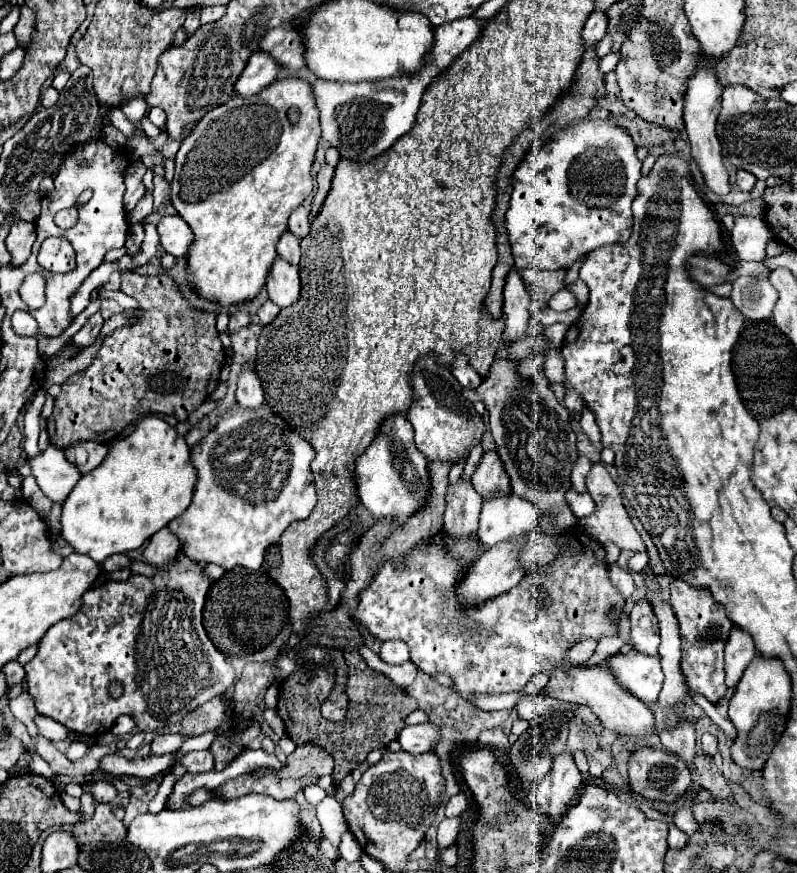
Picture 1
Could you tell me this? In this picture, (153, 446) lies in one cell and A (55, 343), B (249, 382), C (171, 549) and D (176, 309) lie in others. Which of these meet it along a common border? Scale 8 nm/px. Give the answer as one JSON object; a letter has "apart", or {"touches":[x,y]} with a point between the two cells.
{"A":"apart","B":"apart","C":{"touches":[156,532]},"D":{"touches":[148,415]}}

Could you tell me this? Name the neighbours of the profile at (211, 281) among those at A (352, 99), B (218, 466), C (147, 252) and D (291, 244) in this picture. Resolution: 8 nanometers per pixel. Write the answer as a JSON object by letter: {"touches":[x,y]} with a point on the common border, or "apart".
{"A":{"touches":[318,109]},"B":"apart","C":"apart","D":{"touches":[278,240]}}

